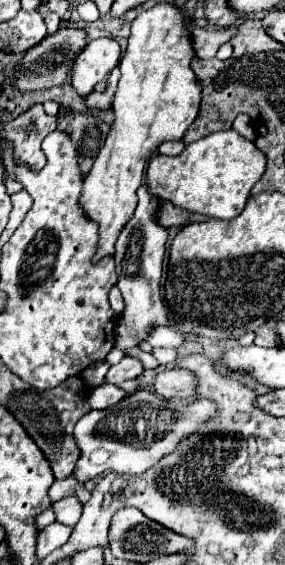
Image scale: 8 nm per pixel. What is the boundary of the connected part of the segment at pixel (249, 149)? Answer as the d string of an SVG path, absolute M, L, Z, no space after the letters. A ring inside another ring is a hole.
M235 130L211 132L185 146L177 156L155 156L147 168L147 186L151 196L167 200L195 214L219 220L235 218L249 198L253 184L265 172L265 154Z

